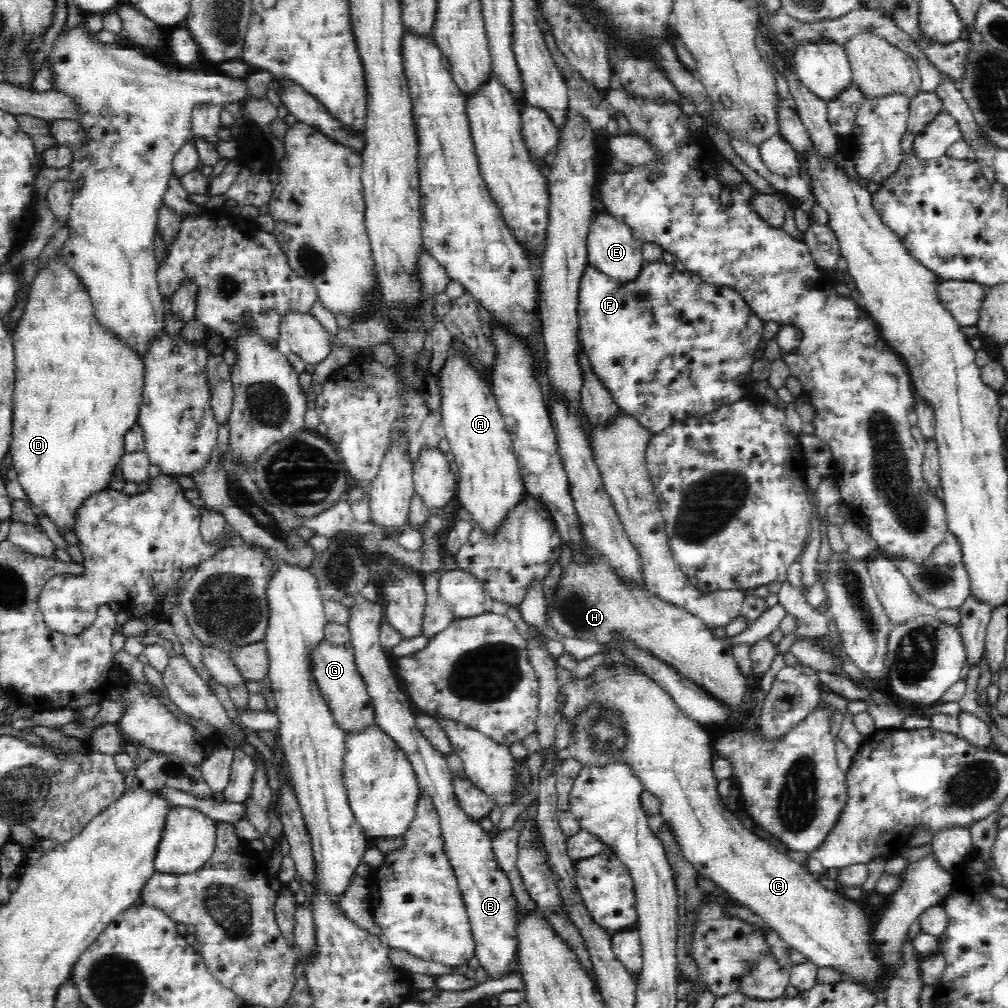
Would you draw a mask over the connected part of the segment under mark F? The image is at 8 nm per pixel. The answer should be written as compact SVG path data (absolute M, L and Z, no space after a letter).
M663 260L659 262L644 261L638 274L628 284L614 283L605 274L598 272L591 266L586 266L582 280L580 280L578 298L578 321L580 321L580 326L578 326L580 336L578 337L582 341L583 354L587 356L592 372L608 389L608 392L621 410L638 421L638 424L650 434L658 434L661 430L683 421L684 418L708 414L718 410L722 405L736 402L746 396L748 390L755 387L756 381L752 378L752 364L756 360L754 353L763 347L764 321L758 318L740 294L729 286L708 284L690 271L676 271L672 265L666 264Z

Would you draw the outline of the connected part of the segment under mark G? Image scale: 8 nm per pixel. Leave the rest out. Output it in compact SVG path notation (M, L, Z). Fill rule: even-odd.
M322 639L317 645L311 648L311 653L307 656L311 675L314 682L332 711L336 722L344 731L360 732L370 725L375 724L375 716L372 703L355 663L355 656L352 651L346 649L344 645L330 643Z

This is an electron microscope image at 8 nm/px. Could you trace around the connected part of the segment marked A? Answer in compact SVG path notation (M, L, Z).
M448 353L446 366L437 376L445 438L458 465L455 502L460 515L476 525L487 540L494 540L510 512L528 496L510 433L488 383L468 368L463 358Z

